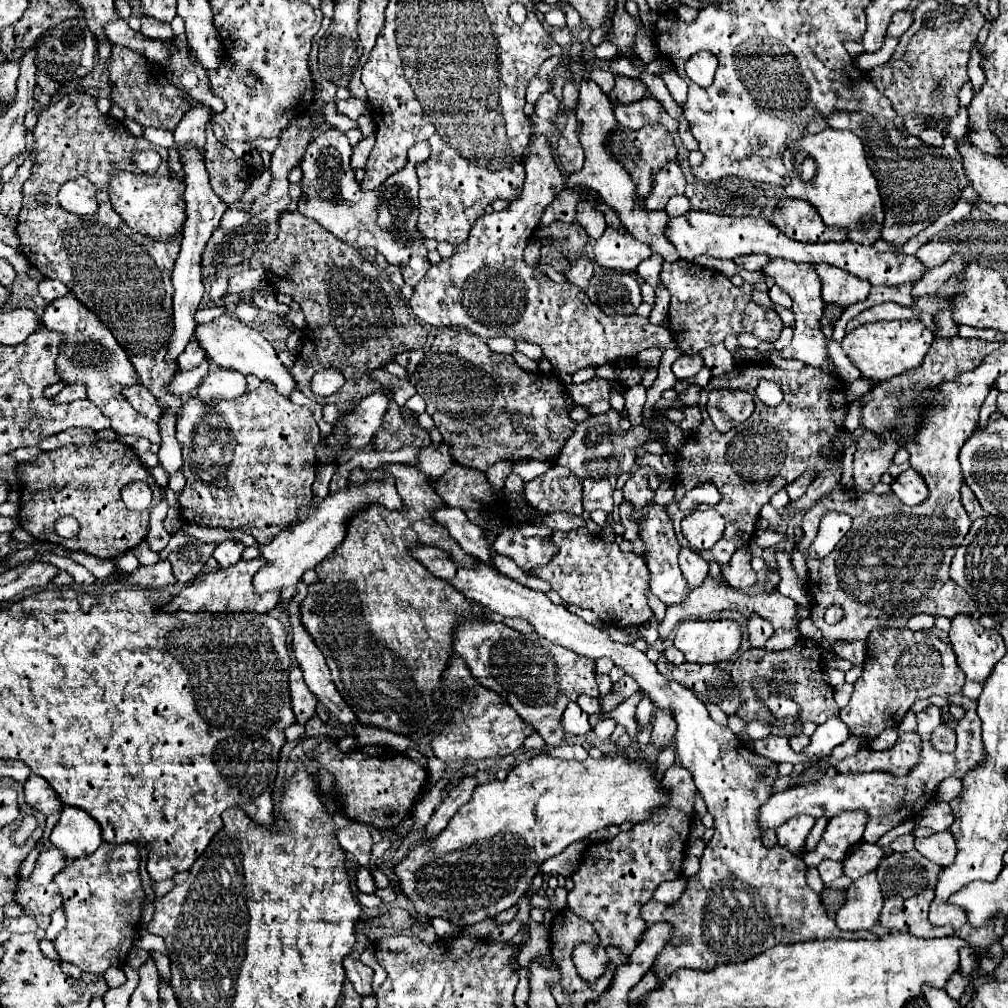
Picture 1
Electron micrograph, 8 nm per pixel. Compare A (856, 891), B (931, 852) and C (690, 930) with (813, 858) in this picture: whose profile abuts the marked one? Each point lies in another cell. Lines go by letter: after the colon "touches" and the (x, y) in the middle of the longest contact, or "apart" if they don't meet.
A: apart
B: apart
C: touches (804, 861)

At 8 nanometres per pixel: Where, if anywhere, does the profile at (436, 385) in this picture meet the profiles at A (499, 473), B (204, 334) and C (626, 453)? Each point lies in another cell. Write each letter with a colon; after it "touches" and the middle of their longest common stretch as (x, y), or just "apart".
A: touches (497, 462)
B: apart
C: touches (565, 443)

